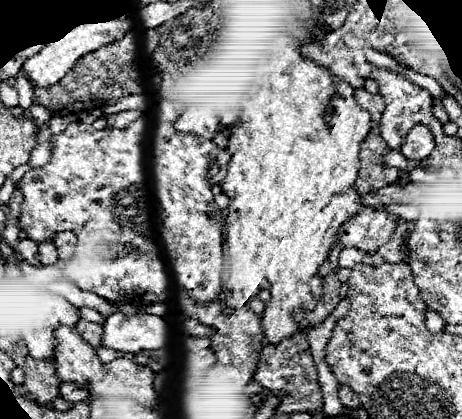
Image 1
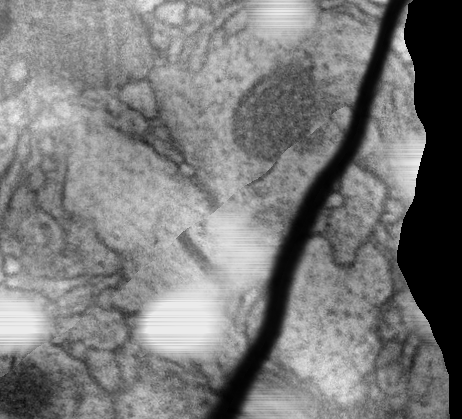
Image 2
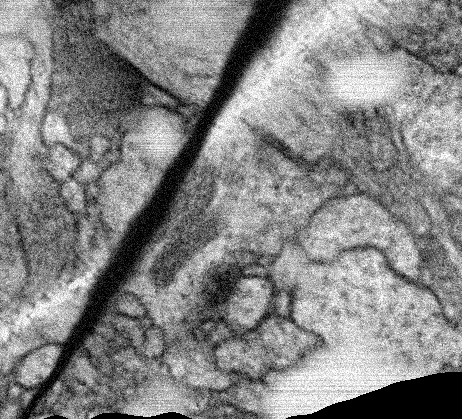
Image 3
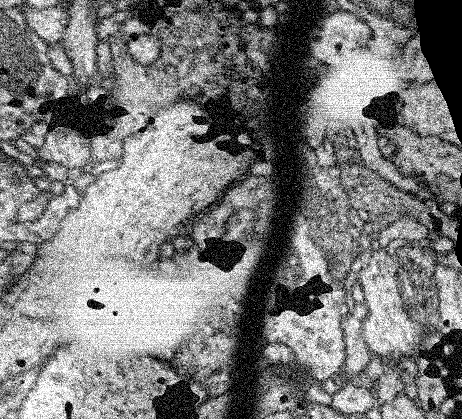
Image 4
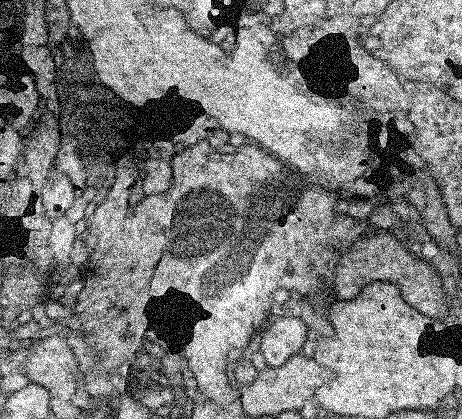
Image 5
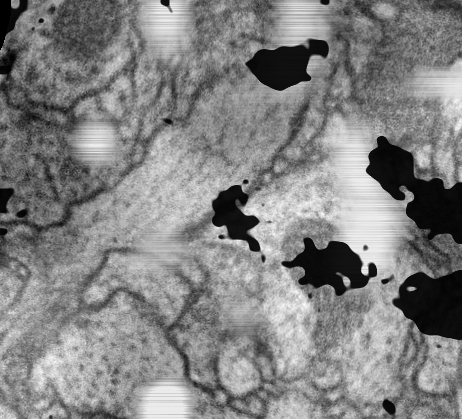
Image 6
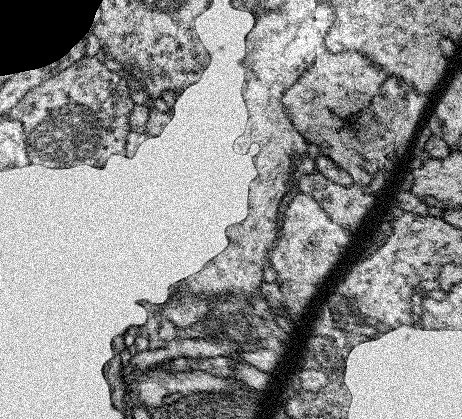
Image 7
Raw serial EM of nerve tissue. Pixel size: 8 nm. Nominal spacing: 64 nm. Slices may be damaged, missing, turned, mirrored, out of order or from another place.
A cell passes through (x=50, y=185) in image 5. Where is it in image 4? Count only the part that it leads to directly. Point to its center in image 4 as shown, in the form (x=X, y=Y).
(x=314, y=134)

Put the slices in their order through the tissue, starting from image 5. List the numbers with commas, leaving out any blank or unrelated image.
5, 3, 1, 2, 6, 7, 4

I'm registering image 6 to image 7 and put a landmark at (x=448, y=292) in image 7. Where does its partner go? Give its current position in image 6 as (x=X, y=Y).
(x=420, y=362)

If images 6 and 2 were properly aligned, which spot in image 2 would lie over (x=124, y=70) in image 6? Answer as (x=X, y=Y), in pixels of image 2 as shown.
(x=69, y=350)

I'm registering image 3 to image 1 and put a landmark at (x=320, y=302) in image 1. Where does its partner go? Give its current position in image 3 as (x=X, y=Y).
(x=378, y=138)

